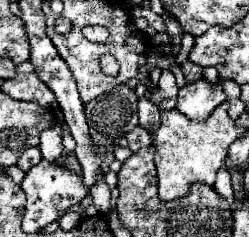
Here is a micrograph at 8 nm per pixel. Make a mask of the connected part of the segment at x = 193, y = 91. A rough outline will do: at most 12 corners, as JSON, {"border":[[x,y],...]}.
{"border":[[206,80],[180,88],[176,110],[204,122],[226,100]]}

